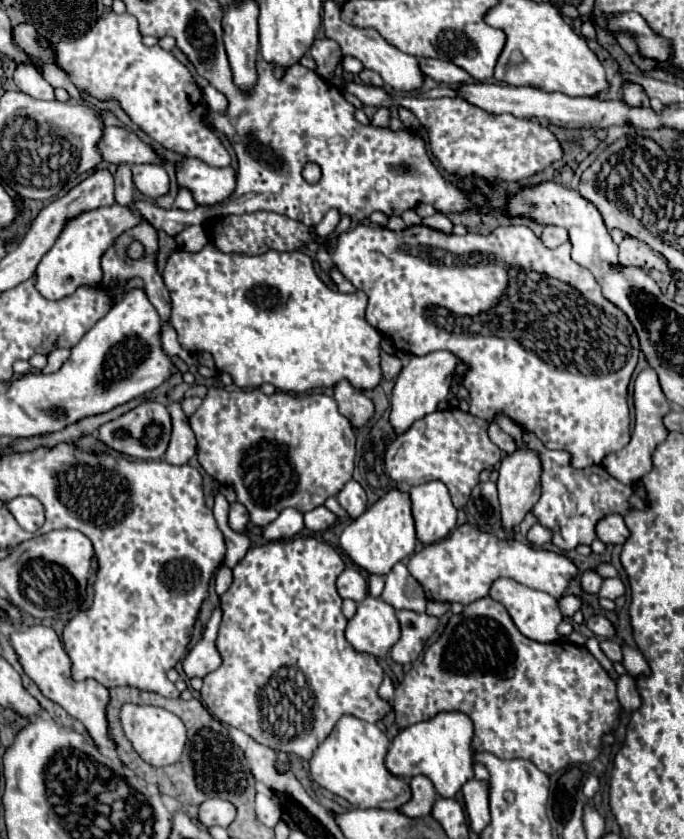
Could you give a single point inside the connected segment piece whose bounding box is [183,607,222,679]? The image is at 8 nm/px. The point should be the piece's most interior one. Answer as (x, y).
(203, 658)

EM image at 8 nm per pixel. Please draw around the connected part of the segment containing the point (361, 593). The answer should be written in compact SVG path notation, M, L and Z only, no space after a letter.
M345 569L337 579L337 591L343 599L353 599L357 603L363 601L367 597L367 579L363 577L361 569Z

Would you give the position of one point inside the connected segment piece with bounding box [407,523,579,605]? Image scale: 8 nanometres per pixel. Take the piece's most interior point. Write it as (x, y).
(461, 568)

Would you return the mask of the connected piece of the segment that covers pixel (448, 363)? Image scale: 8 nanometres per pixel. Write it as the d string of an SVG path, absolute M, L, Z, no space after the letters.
M433 351L431 355L423 355L423 357L413 355L409 359L409 363L401 369L395 381L395 389L391 397L391 425L395 427L397 433L407 431L413 425L413 421L425 417L427 413L437 411L437 405L449 397L449 387L453 381L453 371L457 361L459 359L455 359L451 351Z

